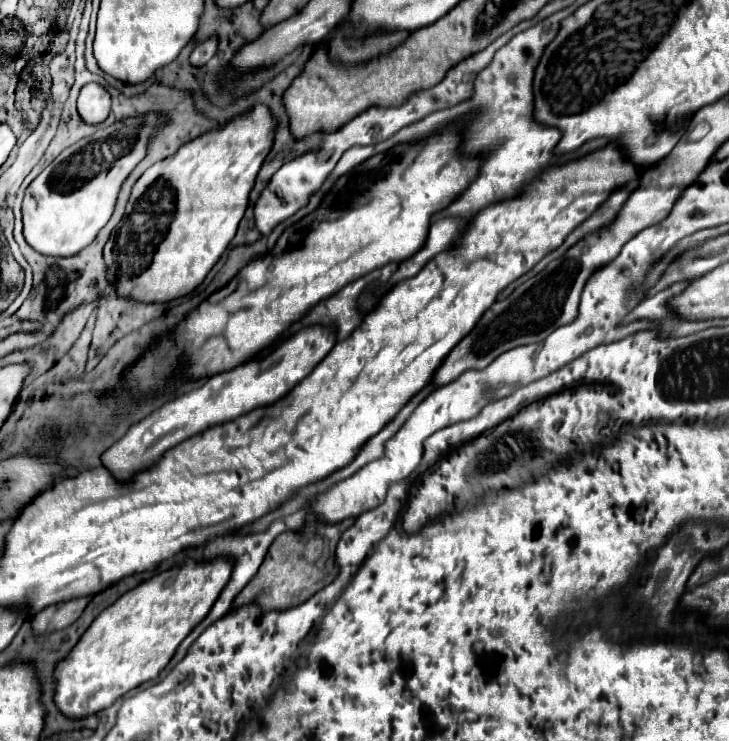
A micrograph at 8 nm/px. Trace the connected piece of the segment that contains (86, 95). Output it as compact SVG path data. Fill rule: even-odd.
M86 83L78 95L78 113L88 123L102 123L110 113L110 93L100 83Z

